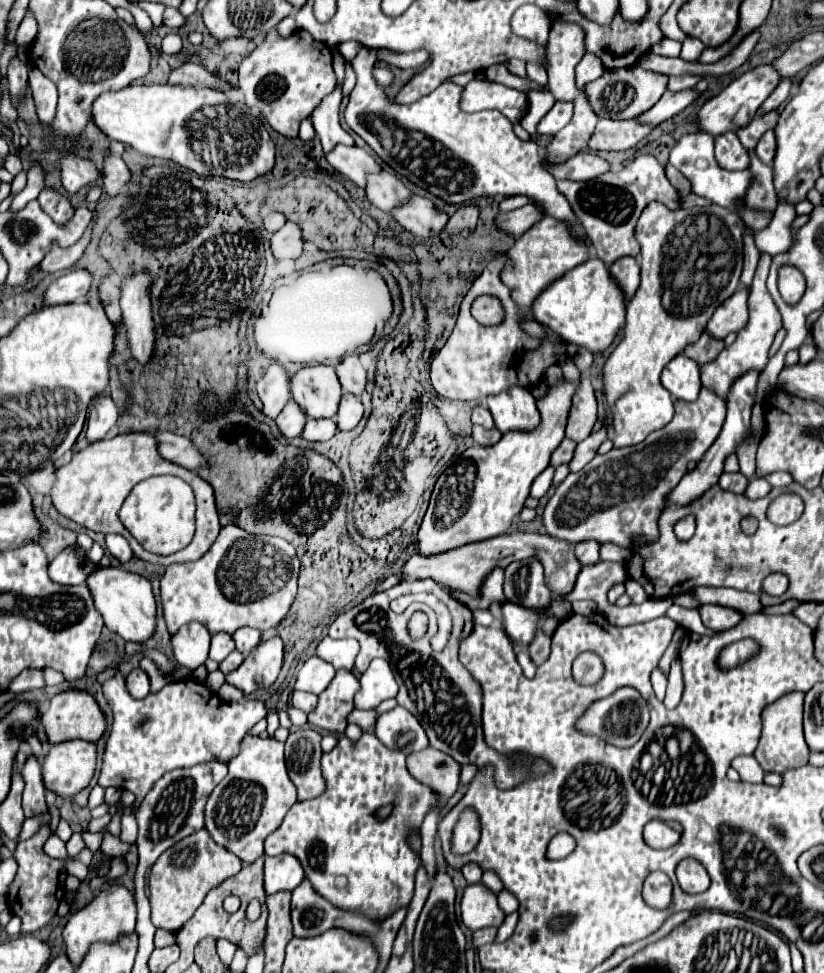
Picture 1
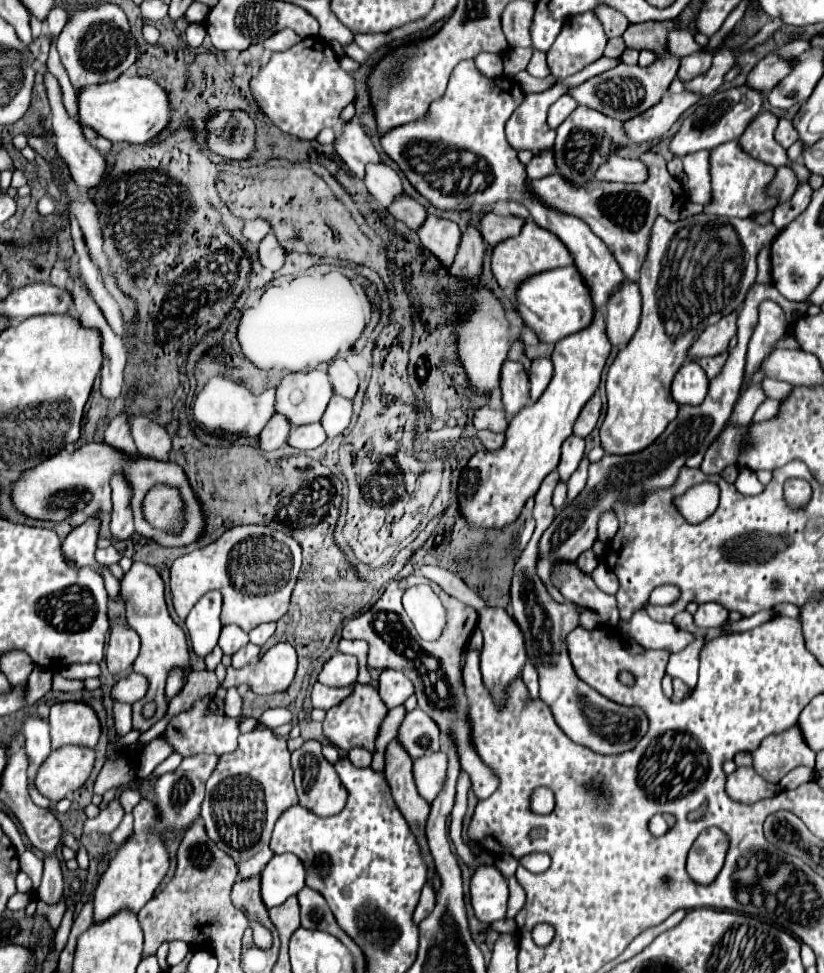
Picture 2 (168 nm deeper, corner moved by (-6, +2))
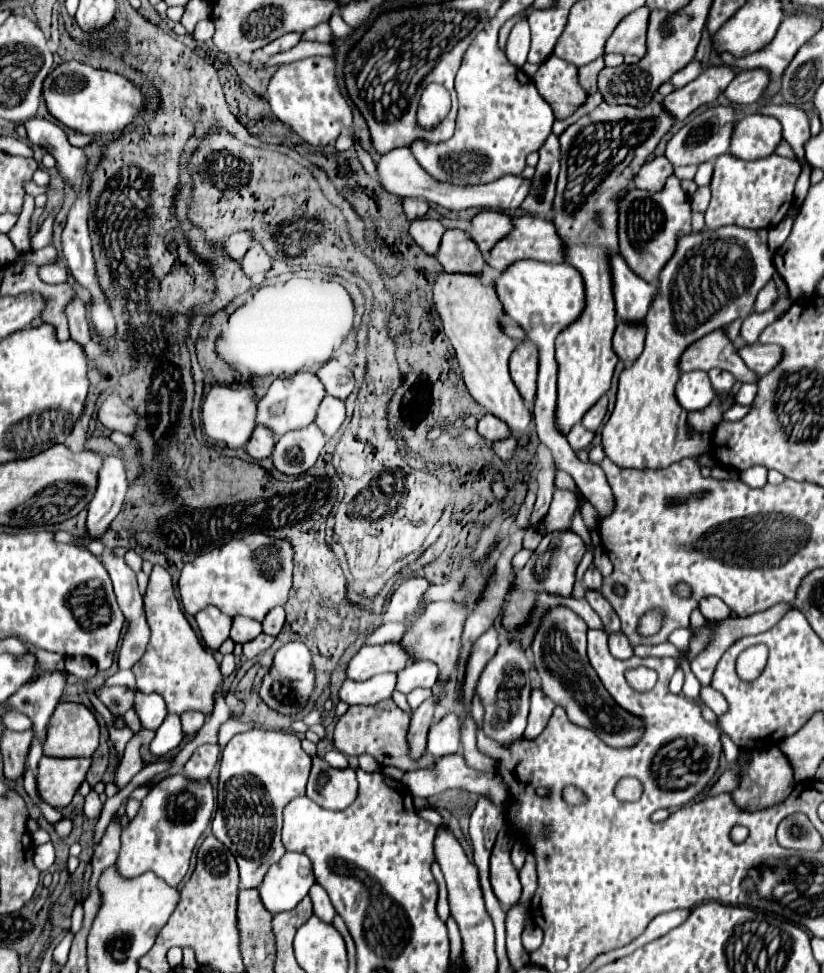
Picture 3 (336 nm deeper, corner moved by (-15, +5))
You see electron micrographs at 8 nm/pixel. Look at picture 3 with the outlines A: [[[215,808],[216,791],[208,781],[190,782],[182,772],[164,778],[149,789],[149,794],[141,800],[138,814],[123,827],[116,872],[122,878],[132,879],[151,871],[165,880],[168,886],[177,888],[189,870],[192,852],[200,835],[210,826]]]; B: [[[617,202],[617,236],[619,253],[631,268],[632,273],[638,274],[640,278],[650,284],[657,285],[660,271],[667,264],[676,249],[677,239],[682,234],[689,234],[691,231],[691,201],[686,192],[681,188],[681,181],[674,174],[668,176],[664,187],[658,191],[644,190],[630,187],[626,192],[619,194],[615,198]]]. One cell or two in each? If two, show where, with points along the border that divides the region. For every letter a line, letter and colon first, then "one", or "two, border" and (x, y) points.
A: one
B: one

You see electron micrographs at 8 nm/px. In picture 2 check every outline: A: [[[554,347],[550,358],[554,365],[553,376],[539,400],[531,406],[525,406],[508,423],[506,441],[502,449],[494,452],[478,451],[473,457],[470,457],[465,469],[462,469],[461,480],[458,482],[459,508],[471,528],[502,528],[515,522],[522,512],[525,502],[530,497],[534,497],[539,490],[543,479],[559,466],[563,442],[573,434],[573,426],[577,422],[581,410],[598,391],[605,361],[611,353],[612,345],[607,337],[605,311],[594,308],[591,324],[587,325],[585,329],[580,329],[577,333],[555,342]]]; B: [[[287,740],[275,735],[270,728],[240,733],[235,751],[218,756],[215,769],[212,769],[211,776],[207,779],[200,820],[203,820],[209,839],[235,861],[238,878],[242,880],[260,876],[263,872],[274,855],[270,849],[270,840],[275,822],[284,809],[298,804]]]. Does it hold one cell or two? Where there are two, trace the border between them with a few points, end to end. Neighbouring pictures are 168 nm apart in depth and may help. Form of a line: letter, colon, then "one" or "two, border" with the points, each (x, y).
A: one
B: one

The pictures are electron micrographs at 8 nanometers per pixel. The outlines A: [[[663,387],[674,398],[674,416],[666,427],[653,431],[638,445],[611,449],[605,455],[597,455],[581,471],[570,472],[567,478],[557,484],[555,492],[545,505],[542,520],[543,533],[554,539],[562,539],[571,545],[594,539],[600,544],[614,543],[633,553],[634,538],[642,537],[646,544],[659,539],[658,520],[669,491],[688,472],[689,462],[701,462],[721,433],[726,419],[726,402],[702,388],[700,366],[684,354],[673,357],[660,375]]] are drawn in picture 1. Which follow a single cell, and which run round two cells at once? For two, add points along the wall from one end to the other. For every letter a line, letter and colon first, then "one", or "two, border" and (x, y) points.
A: two, border (702, 388), (696, 398), (691, 401), (674, 400)

